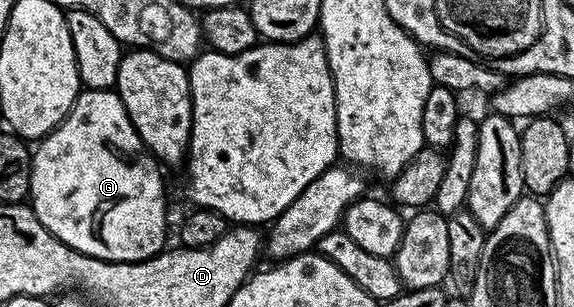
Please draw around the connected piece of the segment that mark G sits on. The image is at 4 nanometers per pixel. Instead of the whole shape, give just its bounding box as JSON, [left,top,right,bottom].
[29,90,167,264]

